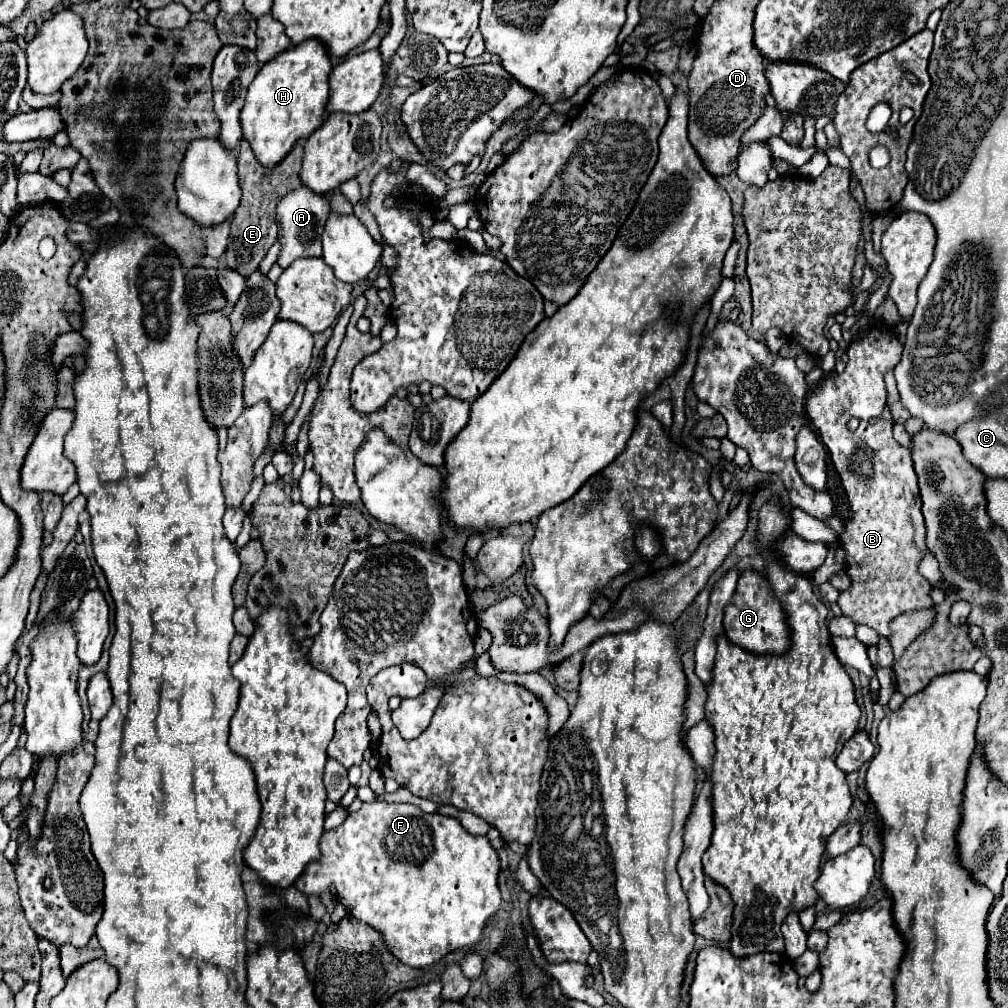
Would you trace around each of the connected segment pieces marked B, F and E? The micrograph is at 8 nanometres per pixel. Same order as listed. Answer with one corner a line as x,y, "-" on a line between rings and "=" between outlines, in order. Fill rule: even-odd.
873,326
861,342
853,342
849,346
847,368
841,374
825,376
819,388
811,390
805,404
811,426
829,448
831,458
837,458
837,474
841,476
843,488
851,502
851,518
847,520
845,530
839,536
841,548
845,550
845,572
851,584
847,590
841,592
837,604
841,612
849,616
855,624
871,626
883,638
891,636
889,624
895,616
909,610
933,606
933,600
929,596
931,584
919,574
919,562
927,554
927,546
925,546
925,522
921,514
921,496
911,462
911,450
897,444
891,436
893,424
889,420
881,420
881,412
887,400
883,376
889,368
895,366
895,360
901,358
901,352
903,346
891,330
881,330
879,326
-
853,416
859,418
859,426
855,430
847,430
847,422
=
363,802
339,828
321,836
319,848
321,856
309,862
295,880
295,886
307,896
320,896
334,885
349,914
379,930
387,950
413,968
425,968
457,948
475,944
481,938
485,920
493,916
501,904
497,886
499,856
487,836
473,836
459,820
443,814
427,814
415,804
=
241,142
239,150
239,184
243,190
241,204
235,210
231,218
231,234
229,244
225,248
225,266
239,272
243,278
249,278
257,268
267,250
277,240
277,222
275,222
275,206
277,202
289,194
291,190
299,188
299,170
301,170
301,158
303,158
303,146
301,142
291,150
291,154
275,168
275,170
263,170
259,162
255,162
255,156
251,154
247,142

